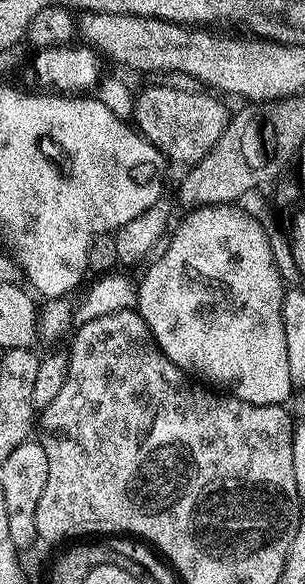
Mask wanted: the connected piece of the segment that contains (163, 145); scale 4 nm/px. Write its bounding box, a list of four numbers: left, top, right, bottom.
[131,84,231,166]

